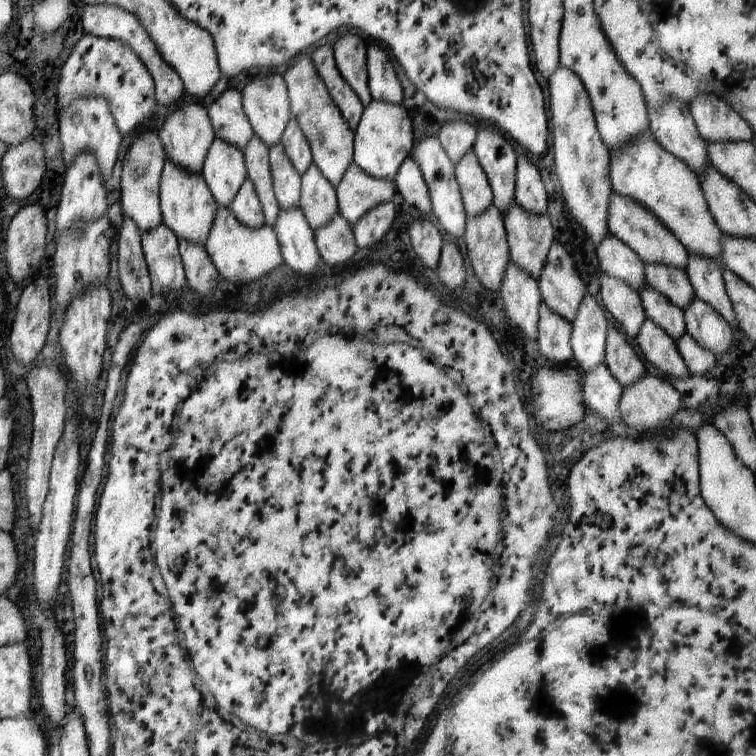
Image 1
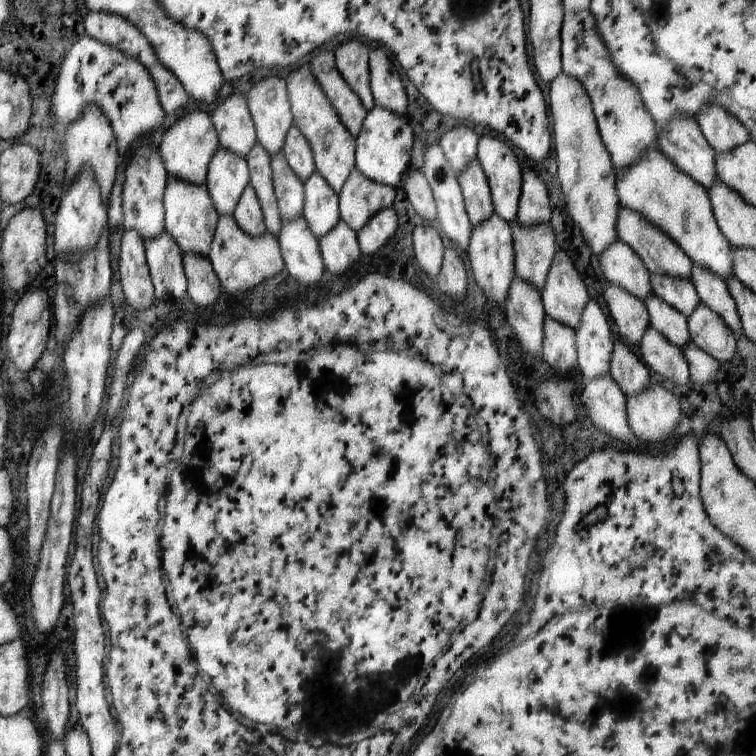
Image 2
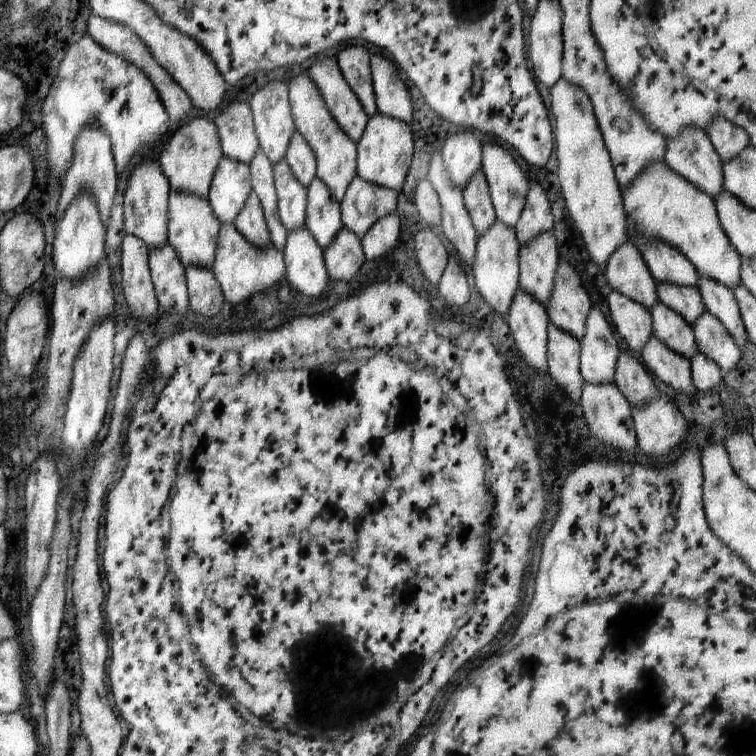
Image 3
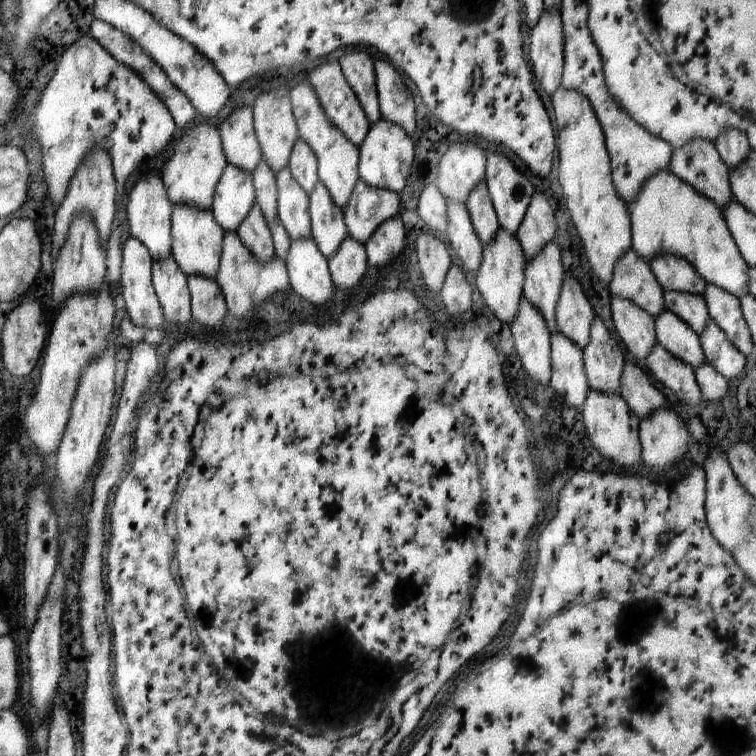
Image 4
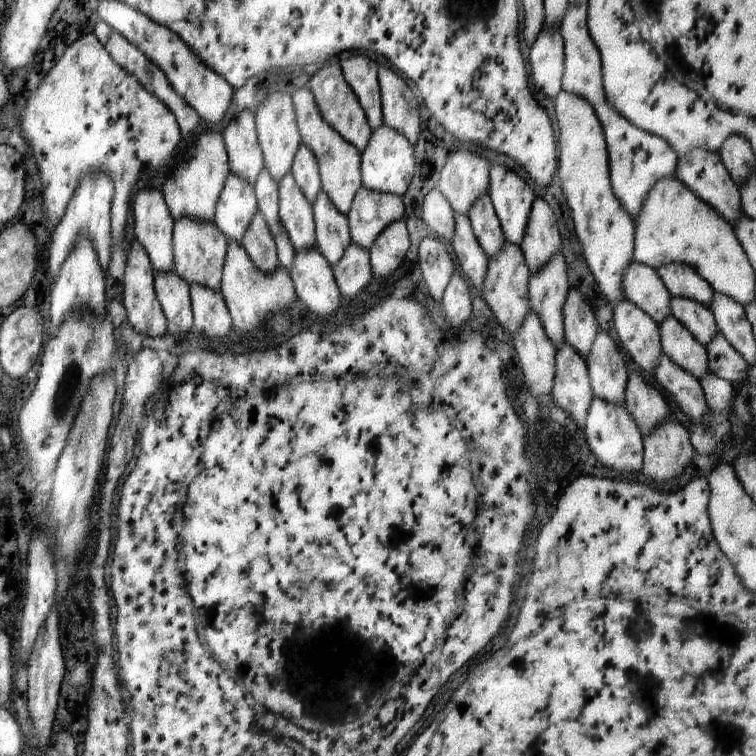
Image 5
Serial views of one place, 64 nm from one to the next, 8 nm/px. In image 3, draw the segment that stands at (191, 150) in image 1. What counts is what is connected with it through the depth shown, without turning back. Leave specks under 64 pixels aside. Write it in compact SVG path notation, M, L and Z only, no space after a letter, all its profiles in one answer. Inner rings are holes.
M196 117L172 131L158 156L164 176L168 179L172 192L190 192L207 198L210 182L223 157L220 137L215 122L208 117Z

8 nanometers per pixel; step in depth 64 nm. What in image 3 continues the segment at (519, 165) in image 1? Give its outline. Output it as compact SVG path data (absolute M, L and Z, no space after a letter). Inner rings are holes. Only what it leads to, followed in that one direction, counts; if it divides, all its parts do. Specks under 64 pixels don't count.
M536 182L529 183L530 188L526 194L524 208L522 208L520 218L514 226L514 232L522 246L528 240L536 238L538 234L551 231L554 226L554 215L546 192Z

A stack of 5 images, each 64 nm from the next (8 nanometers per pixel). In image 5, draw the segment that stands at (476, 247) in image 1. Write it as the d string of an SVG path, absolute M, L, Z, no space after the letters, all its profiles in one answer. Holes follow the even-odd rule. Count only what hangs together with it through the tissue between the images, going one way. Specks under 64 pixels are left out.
M504 240L504 246L502 246L500 254L496 254L494 260L488 260L482 297L492 310L500 326L503 326L506 331L508 330L513 337L520 330L524 318L530 312L531 306L528 302L528 278L530 278L530 274L521 246L514 246L508 240Z

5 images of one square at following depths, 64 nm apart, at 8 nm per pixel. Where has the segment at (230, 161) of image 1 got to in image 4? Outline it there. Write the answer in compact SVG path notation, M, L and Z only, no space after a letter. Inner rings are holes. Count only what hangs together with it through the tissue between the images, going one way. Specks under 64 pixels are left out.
M226 164L214 192L211 212L225 232L238 232L256 200L253 178L248 172Z

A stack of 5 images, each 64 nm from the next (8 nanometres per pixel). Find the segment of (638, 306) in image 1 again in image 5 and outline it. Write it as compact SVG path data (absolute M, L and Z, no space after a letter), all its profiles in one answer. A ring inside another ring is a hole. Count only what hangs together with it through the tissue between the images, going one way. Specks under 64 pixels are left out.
M628 299L613 305L613 320L622 346L646 372L653 372L663 354L658 325Z

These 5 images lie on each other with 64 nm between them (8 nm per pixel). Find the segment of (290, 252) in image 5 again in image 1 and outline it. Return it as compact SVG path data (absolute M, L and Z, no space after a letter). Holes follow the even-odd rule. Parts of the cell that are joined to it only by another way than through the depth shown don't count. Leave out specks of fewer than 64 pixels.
M258 136L250 138L242 150L247 168L247 178L252 181L261 202L265 224L274 228L280 207L274 194L272 173L269 165L269 147Z

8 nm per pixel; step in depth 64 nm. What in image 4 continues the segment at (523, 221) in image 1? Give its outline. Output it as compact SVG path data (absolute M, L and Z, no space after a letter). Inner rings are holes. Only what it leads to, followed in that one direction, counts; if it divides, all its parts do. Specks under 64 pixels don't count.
M550 240L532 258L526 258L523 298L542 312L542 318L550 333L558 331L554 314L556 314L556 304L560 298L564 274L561 250L556 240Z

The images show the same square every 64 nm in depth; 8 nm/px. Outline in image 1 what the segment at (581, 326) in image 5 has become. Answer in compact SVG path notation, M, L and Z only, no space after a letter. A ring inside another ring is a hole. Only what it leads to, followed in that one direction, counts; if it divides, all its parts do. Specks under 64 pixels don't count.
M552 242L537 283L542 303L564 320L572 322L586 294L586 287L572 258L560 242Z

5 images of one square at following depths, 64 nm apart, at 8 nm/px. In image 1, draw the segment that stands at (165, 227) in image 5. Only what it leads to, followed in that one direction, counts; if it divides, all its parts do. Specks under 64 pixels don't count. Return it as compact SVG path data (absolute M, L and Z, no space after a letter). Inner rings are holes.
M151 129L140 133L140 136L133 140L122 162L121 212L138 226L141 235L163 222L160 206L160 178L164 170L165 154L162 140L158 133Z

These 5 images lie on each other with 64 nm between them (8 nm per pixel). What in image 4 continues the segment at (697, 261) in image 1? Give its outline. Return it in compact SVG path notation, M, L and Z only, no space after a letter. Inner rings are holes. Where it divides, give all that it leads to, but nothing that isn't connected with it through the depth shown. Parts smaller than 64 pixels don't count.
M706 282L703 295L708 314L726 334L726 338L746 357L752 354L755 344L742 314L739 298Z

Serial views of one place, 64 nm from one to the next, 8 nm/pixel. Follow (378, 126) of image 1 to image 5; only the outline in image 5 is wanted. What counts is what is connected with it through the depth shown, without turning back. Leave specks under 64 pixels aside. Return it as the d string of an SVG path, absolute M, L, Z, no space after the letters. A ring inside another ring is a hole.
M382 124L378 130L372 132L360 156L361 186L374 192L384 192L400 197L406 194L415 172L415 150L414 145L410 144L402 133Z

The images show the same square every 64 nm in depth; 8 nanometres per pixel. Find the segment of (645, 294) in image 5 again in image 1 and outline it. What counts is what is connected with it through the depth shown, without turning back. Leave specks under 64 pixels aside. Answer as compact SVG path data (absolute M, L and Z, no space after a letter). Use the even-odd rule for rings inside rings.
M609 233L608 236L604 236L596 252L602 272L622 280L640 293L646 283L644 263L628 244Z

